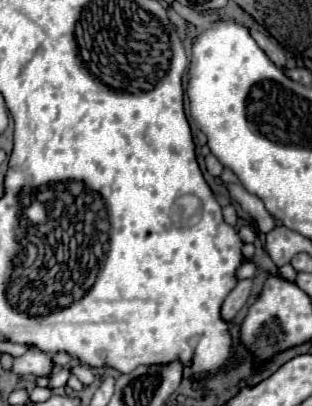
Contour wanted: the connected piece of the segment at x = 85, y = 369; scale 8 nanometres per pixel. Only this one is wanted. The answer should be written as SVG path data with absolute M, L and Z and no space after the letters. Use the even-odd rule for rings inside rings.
M79 365L71 369L73 375L75 375L84 385L90 385L95 380L95 375L89 366Z

